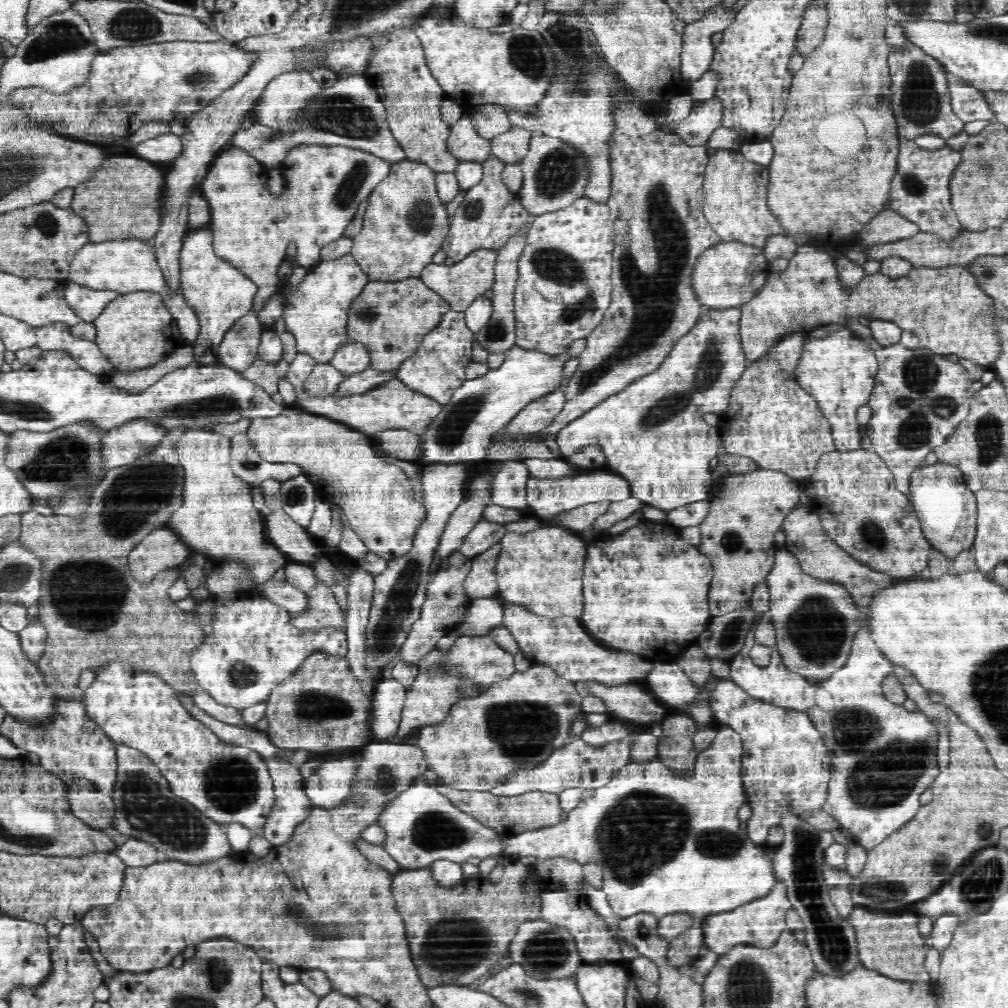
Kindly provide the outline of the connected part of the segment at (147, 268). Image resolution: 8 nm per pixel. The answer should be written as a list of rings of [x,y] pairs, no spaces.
[[[109,241],[89,243],[79,248],[70,262],[67,279],[69,282],[96,289],[116,290],[121,294],[136,291],[154,292],[163,300],[169,313],[177,320],[179,330],[192,345],[201,334],[200,319],[196,309],[192,307],[188,297],[182,293],[178,285],[172,287],[164,270],[160,268],[154,254],[154,246],[138,241]]]

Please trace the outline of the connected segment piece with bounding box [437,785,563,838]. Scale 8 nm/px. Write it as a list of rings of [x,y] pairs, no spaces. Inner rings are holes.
[[[438,785],[437,791],[448,798],[457,810],[468,814],[504,838],[522,834],[525,830],[555,826],[562,820],[563,806],[560,804],[560,795],[556,793],[532,791],[518,796],[497,797],[490,794],[489,791],[468,792],[454,790],[446,785]]]

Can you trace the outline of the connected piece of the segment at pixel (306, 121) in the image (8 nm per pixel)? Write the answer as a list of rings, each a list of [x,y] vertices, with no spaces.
[[[364,75],[341,76],[333,86],[319,88],[306,104],[293,112],[289,121],[268,126],[255,120],[249,128],[240,128],[232,140],[232,146],[248,151],[267,168],[282,164],[296,147],[310,144],[359,148],[382,157],[391,165],[407,160],[407,154],[391,133],[384,103]]]

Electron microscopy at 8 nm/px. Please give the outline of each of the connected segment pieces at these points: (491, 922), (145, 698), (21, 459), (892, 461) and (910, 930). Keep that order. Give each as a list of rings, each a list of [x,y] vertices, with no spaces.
[[[519,861],[508,862],[497,883],[479,876],[464,879],[455,887],[440,885],[430,867],[394,875],[392,889],[407,922],[412,957],[428,988],[443,982],[474,982],[508,949],[523,922],[540,919],[539,897],[525,896],[519,889],[521,878],[528,872],[528,866]]]
[[[108,665],[107,667],[100,668],[100,674],[97,676],[96,680],[92,685],[86,690],[87,696],[84,698],[88,706],[88,711],[91,718],[94,718],[104,731],[106,731],[107,736],[118,746],[128,746],[133,750],[139,751],[144,754],[150,761],[152,761],[157,769],[164,775],[164,778],[170,782],[172,786],[172,791],[176,796],[183,798],[185,801],[193,804],[197,810],[200,810],[208,818],[212,818],[218,824],[234,822],[240,823],[256,832],[259,832],[260,828],[264,826],[266,822],[266,816],[268,812],[272,810],[272,798],[273,798],[273,785],[272,775],[270,774],[270,769],[268,768],[267,761],[262,757],[260,752],[253,750],[251,747],[241,746],[240,744],[230,743],[223,740],[215,730],[212,730],[208,725],[200,722],[198,719],[191,716],[176,697],[174,689],[160,679],[148,675],[148,673],[140,672],[139,670],[130,670],[126,666],[122,665]]]
[[[82,418],[67,422],[58,428],[47,431],[18,430],[12,433],[11,453],[8,454],[8,465],[19,475],[20,481],[24,483],[35,496],[37,501],[43,501],[54,511],[66,504],[67,499],[73,493],[90,493],[104,481],[107,473],[106,458],[104,458],[104,436],[108,434],[108,427],[96,422],[95,418]]]
[[[873,344],[879,367],[875,376],[867,407],[871,417],[866,425],[865,443],[884,459],[896,478],[896,487],[900,492],[910,495],[912,474],[924,464],[928,454],[932,454],[937,446],[944,444],[958,423],[967,415],[971,398],[975,394],[972,389],[973,380],[960,363],[954,363],[947,357],[940,356],[925,348],[908,350],[902,344],[892,346]]]
[[[861,906],[853,908],[848,922],[855,932],[860,964],[878,971],[882,976],[908,984],[929,984],[931,977],[924,968],[926,951],[931,947],[930,938],[918,928],[916,914],[904,914],[904,924],[896,916],[871,913]]]

